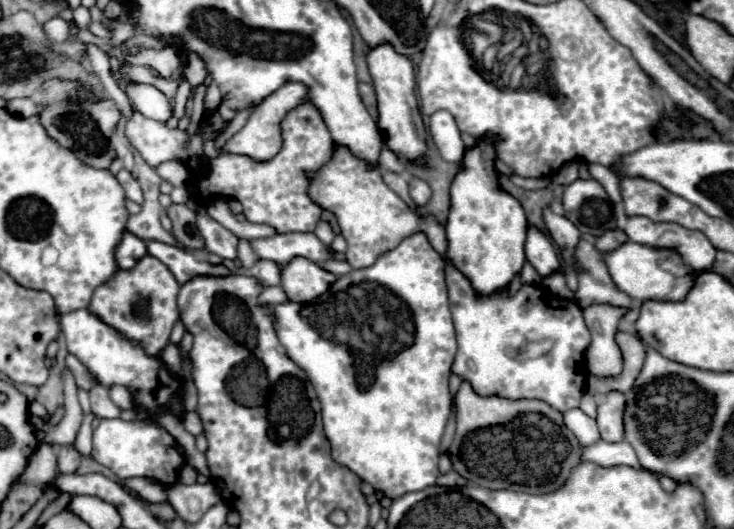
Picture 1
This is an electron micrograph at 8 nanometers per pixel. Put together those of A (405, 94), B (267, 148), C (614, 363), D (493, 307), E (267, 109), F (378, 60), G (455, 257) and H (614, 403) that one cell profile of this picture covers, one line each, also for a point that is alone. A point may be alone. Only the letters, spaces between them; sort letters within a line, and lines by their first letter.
A F
B E
C
D
G
H

